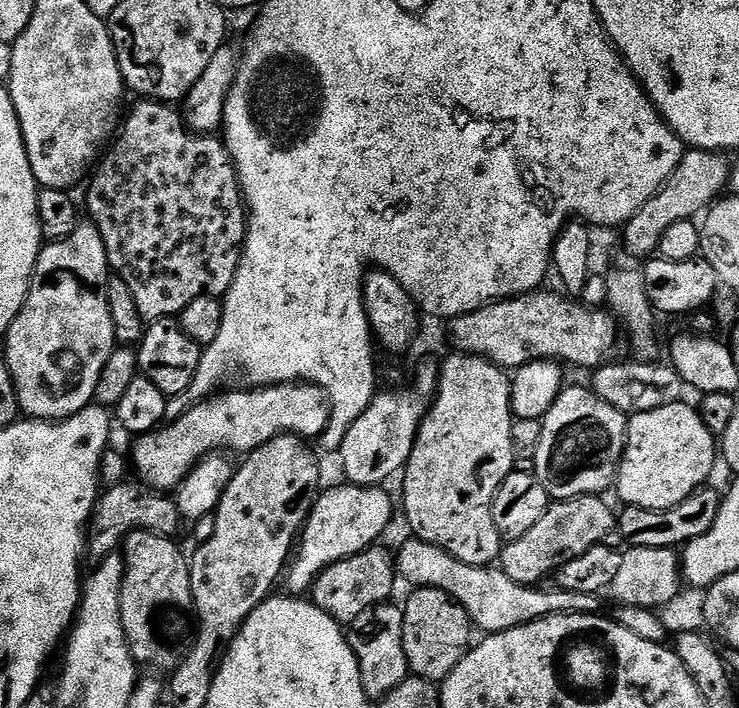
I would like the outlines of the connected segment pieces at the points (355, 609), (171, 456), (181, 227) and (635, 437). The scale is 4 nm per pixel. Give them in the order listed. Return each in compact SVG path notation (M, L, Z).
M381 546L367 548L364 552L354 554L345 560L334 562L316 577L315 584L310 589L310 599L326 614L348 626L362 610L370 610L370 606L385 603L392 592L392 587L398 581L398 569L394 563L393 553L388 553Z
M297 382L294 384L272 384L269 388L250 388L247 390L236 390L240 392L228 392L225 396L213 395L203 404L197 403L177 420L171 421L167 426L161 427L155 432L139 437L135 441L136 449L130 452L130 460L134 465L139 479L148 487L158 492L171 493L179 488L180 483L192 473L192 469L204 459L205 456L215 453L217 450L228 450L233 448L239 454L253 452L266 442L270 442L275 436L291 434L305 438L323 437L328 425L328 396L321 390L319 384Z
M140 98L135 101L137 104L133 106L132 109L127 109L126 119L123 121L122 127L119 129L118 135L111 141L110 147L103 153L102 159L99 161L98 167L95 169L94 175L91 177L92 185L88 188L88 208L86 204L86 212L88 212L93 221L98 225L101 232L104 234L104 245L109 254L116 254L116 252L121 252L124 255L124 264L128 267L127 275L130 277L130 287L132 293L134 294L134 302L138 302L138 310L140 311L141 317L145 321L151 322L154 320L167 320L169 318L176 318L181 315L184 308L190 305L190 302L194 302L199 296L214 296L223 297L230 290L230 286L234 282L236 277L236 271L238 266L244 259L244 241L248 239L248 209L246 207L246 201L244 199L244 190L240 187L240 174L236 171L236 166L232 162L232 156L228 153L228 145L223 139L219 140L219 135L216 134L201 134L198 132L193 132L186 127L186 121L179 111L176 112L171 103L165 102L163 100L150 100L147 98Z
M688 402L662 406L658 410L635 413L628 422L628 444L624 447L624 457L616 472L614 492L625 501L625 505L646 510L666 510L686 502L700 488L709 483L712 471L718 464L718 436L706 426L704 417Z

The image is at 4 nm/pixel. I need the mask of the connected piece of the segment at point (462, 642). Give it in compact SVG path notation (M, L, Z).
M416 588L408 601L403 601L404 633L402 642L413 677L442 682L458 666L473 643L474 625L466 610L440 588Z

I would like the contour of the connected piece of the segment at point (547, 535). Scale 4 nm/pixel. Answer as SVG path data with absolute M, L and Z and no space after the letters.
M603 495L599 496L579 496L578 498L570 498L569 500L557 500L549 503L546 514L542 514L542 518L531 528L527 534L522 534L522 538L507 541L500 549L500 558L498 567L500 571L506 574L506 578L514 578L514 582L519 584L530 584L533 586L544 582L544 579L551 577L559 572L562 566L566 566L566 562L574 562L574 558L582 558L582 554L586 554L590 550L607 545L608 540L618 532L618 516L610 505L604 501Z

